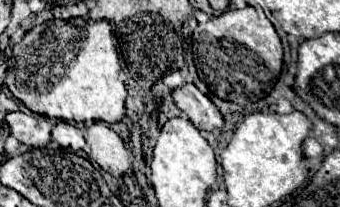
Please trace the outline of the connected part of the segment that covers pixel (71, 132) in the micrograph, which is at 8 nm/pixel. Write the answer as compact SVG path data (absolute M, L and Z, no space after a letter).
M59 120L53 126L53 140L69 152L81 152L85 148L85 138L83 138L81 130L69 122L63 122L63 120Z

